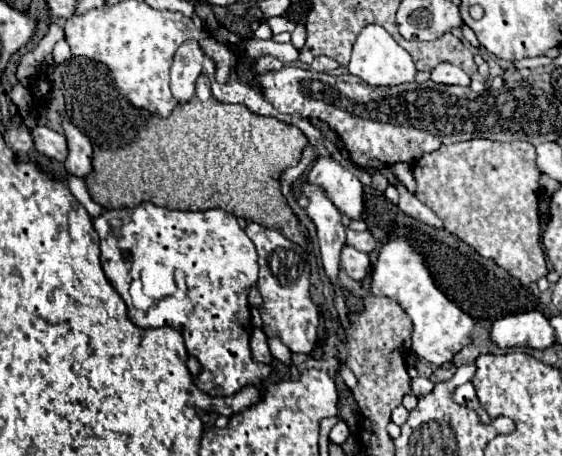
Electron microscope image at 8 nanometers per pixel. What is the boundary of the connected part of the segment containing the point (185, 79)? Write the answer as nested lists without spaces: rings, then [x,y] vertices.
[[[185,41],[171,67],[171,93],[179,103],[187,103],[195,95],[195,81],[203,71],[205,55],[195,41]]]

